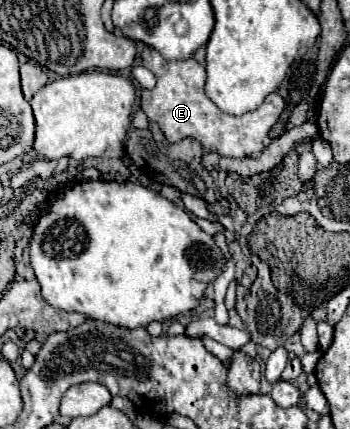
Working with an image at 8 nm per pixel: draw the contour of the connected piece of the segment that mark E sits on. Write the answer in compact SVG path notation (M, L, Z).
M145 49L141 53L141 63L157 77L157 85L151 91L141 91L141 109L155 121L167 143L179 143L185 137L191 137L203 145L203 151L215 151L223 157L253 157L259 155L265 147L265 139L269 129L279 119L285 103L277 93L267 95L267 99L255 109L245 115L233 117L223 113L203 91L205 85L205 67L195 59L181 59L181 61L167 61L155 49Z

